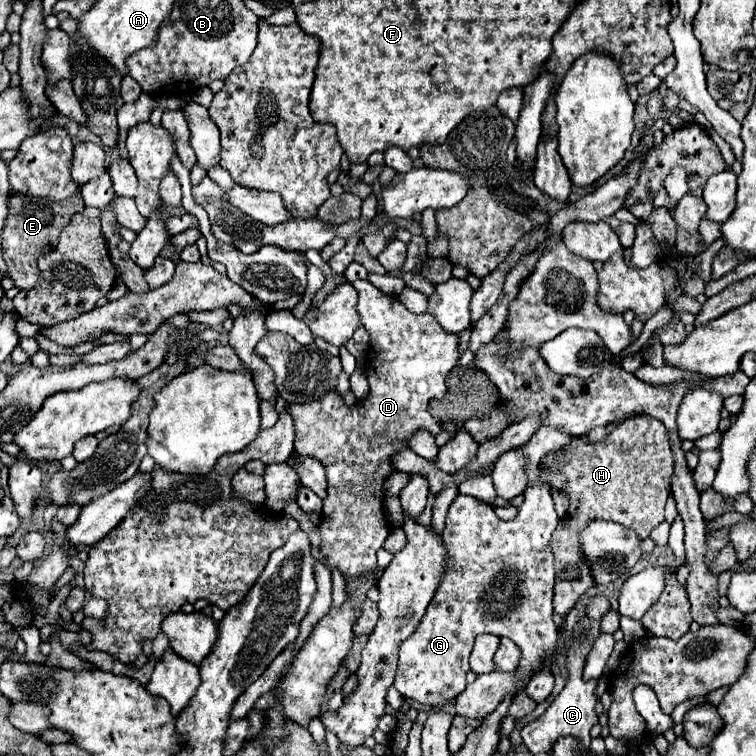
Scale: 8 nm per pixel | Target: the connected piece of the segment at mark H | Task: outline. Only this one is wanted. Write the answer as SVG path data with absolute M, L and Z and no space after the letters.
M641 414L625 420L605 438L605 442L589 444L581 438L575 438L565 446L567 452L569 448L573 454L561 472L569 478L565 492L571 498L571 506L551 536L551 552L555 556L553 608L561 616L567 616L579 596L585 594L579 532L591 520L605 518L623 522L623 518L629 518L629 528L633 528L641 538L647 538L651 530L663 522L663 508L671 492L673 476L673 456L667 430L663 422L651 416Z

